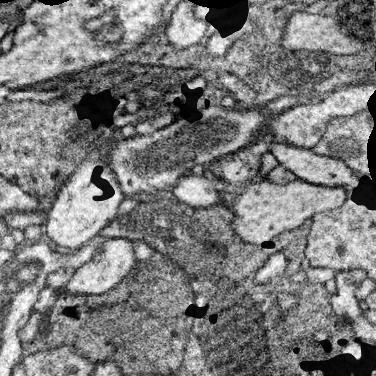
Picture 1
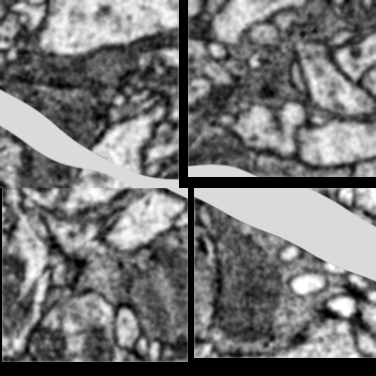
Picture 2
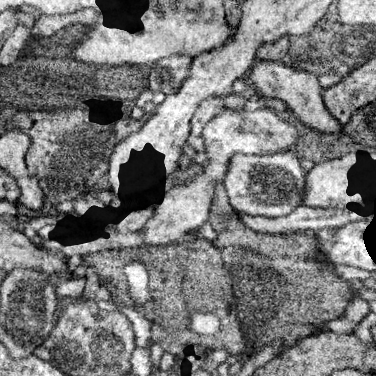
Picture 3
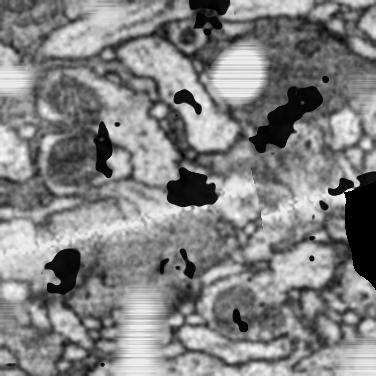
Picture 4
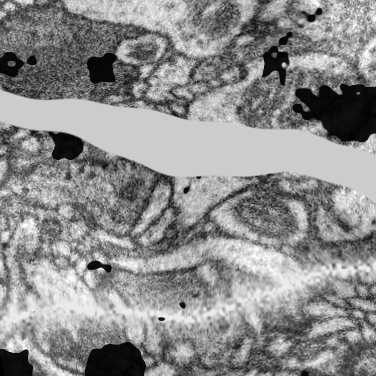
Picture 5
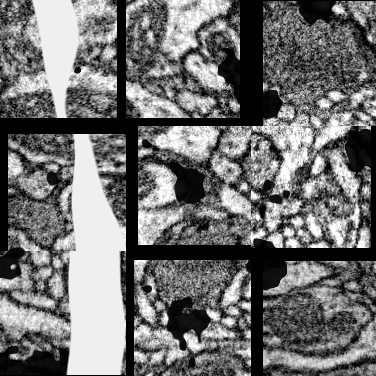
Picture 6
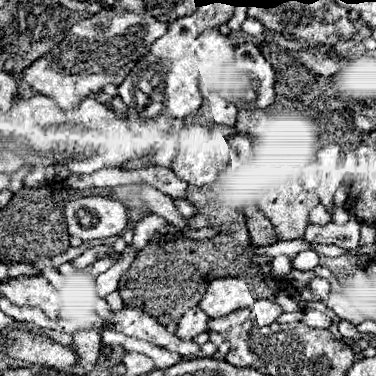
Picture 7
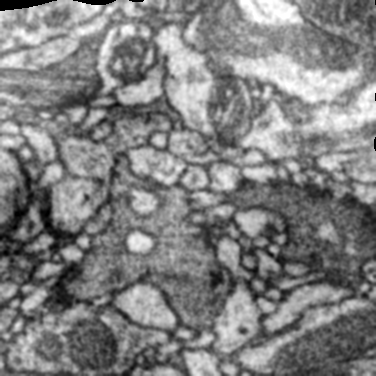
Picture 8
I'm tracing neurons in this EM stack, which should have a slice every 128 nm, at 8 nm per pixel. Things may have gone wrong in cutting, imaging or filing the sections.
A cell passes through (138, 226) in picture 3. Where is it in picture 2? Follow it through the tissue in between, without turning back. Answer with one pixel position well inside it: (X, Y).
(72, 237)

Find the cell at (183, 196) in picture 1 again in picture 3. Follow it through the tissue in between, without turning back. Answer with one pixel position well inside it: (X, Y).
(271, 185)

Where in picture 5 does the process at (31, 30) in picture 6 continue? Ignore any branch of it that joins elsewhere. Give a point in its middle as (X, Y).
(311, 5)

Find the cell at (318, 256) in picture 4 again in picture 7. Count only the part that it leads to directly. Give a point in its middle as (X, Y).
(223, 296)

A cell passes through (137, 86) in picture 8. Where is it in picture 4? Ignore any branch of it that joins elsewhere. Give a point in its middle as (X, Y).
(207, 131)

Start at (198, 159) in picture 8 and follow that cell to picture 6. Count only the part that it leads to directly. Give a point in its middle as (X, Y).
(198, 103)

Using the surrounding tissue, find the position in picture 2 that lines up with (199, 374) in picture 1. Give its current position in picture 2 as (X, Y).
(213, 347)

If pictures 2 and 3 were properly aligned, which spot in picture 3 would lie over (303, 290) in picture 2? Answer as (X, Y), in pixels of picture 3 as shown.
(309, 306)

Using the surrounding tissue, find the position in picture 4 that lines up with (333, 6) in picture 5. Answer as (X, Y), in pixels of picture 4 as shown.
(34, 8)

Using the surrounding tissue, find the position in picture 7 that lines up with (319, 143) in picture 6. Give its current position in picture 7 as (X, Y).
(318, 204)

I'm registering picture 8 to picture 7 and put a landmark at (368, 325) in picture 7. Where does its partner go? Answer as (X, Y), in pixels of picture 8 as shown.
(0, 314)

